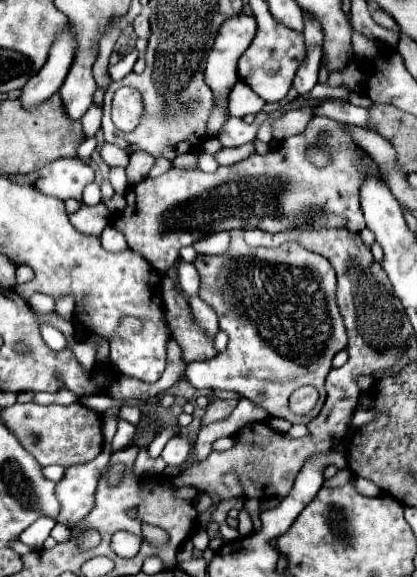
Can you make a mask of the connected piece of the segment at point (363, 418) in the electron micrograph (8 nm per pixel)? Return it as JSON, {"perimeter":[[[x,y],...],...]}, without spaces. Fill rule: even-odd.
{"perimeter":[[[356,410],[354,416],[352,416],[351,427],[358,429],[362,425],[368,424],[370,420],[374,420],[374,418],[376,418],[376,412],[374,412],[374,410],[368,410],[368,412],[364,412],[364,410]]]}

